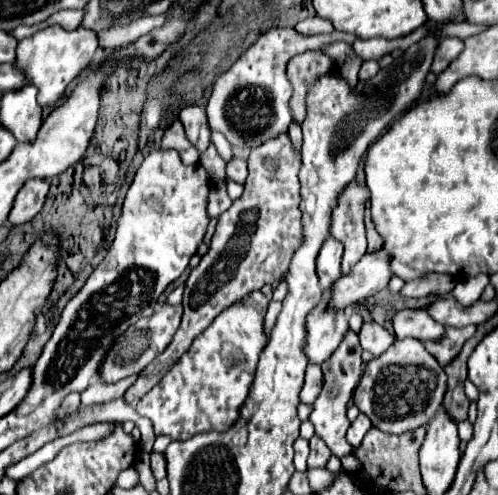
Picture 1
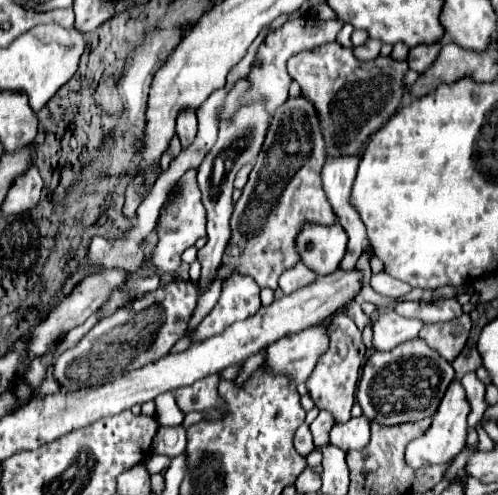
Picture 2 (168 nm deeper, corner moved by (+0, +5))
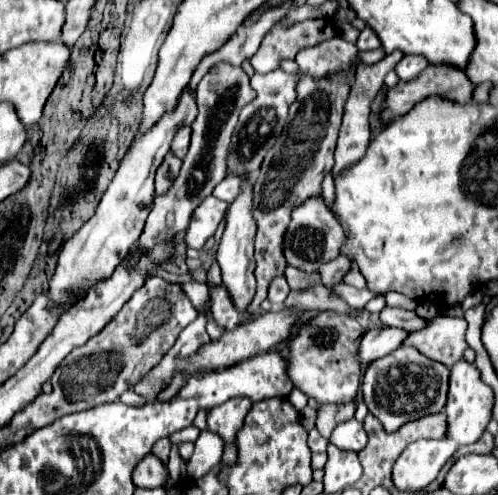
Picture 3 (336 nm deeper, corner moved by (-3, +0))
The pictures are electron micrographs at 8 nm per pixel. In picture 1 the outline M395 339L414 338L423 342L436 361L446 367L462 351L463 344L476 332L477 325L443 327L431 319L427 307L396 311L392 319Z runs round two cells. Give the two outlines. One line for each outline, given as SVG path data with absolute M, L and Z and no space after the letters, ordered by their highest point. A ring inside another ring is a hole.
M427 307L396 311L392 326L395 339L414 338L423 343L442 338L446 330L438 321L431 319Z
M477 325L461 328L446 327L442 338L424 342L426 350L436 358L436 361L446 367L454 357L462 351L463 344L476 332Z

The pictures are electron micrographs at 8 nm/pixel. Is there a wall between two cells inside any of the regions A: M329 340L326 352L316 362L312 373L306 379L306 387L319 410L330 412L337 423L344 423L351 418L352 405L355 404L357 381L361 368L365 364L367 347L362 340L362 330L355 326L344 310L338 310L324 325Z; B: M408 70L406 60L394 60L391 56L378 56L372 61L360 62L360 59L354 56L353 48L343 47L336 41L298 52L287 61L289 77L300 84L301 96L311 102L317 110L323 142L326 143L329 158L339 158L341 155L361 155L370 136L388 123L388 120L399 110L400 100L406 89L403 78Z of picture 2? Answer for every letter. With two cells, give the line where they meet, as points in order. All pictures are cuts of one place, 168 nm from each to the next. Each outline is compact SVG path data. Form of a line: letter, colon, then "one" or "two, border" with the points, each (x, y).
A: one
B: one

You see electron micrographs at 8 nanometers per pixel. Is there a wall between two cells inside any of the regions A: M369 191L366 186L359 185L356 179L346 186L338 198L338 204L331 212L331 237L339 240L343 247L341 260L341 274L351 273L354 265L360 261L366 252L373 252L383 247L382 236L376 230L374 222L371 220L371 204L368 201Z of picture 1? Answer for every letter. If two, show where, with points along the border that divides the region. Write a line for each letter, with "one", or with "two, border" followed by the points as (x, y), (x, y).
A: two, border (367, 199), (364, 202), (364, 230), (367, 250)

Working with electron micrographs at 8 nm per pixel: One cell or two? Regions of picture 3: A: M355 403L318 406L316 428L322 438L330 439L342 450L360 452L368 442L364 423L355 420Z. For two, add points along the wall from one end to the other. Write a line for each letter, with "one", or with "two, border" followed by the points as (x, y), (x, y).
A: two, border (353, 418), (351, 417), (341, 422), (330, 434), (330, 439)

